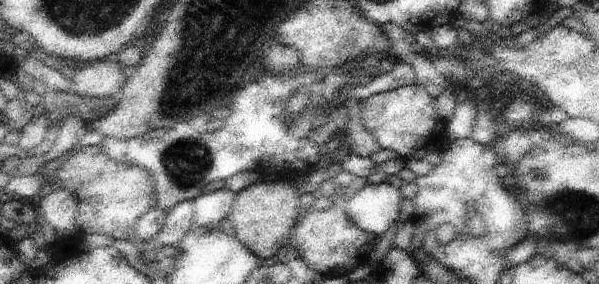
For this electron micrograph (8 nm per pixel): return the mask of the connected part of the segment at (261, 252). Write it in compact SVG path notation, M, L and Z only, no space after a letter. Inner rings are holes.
M285 177L273 181L258 181L237 192L228 216L233 224L234 236L247 246L252 254L269 262L279 248L291 242L291 230L298 222L300 195L294 183Z

